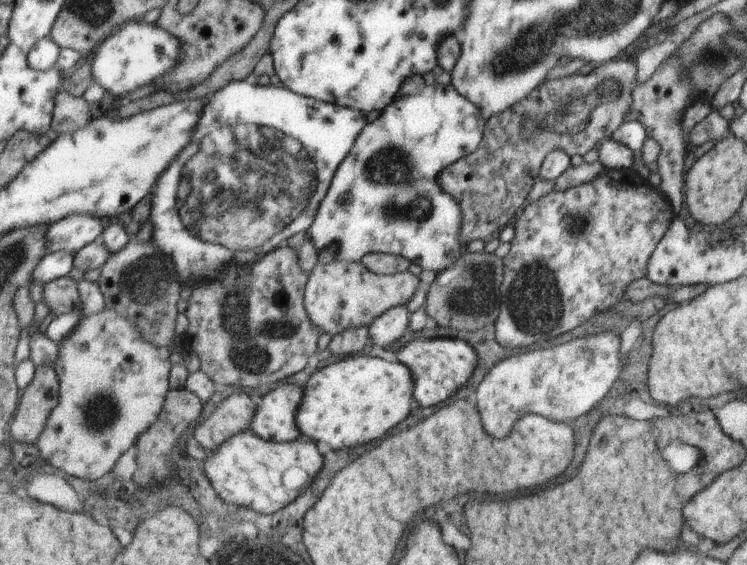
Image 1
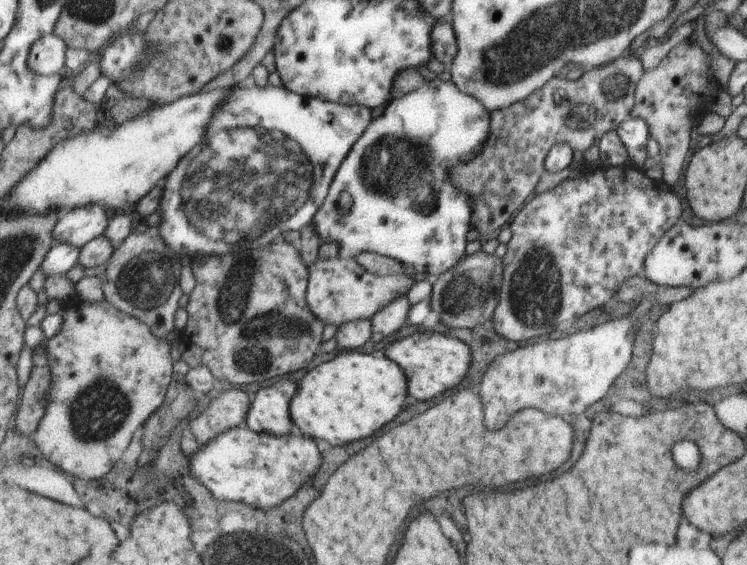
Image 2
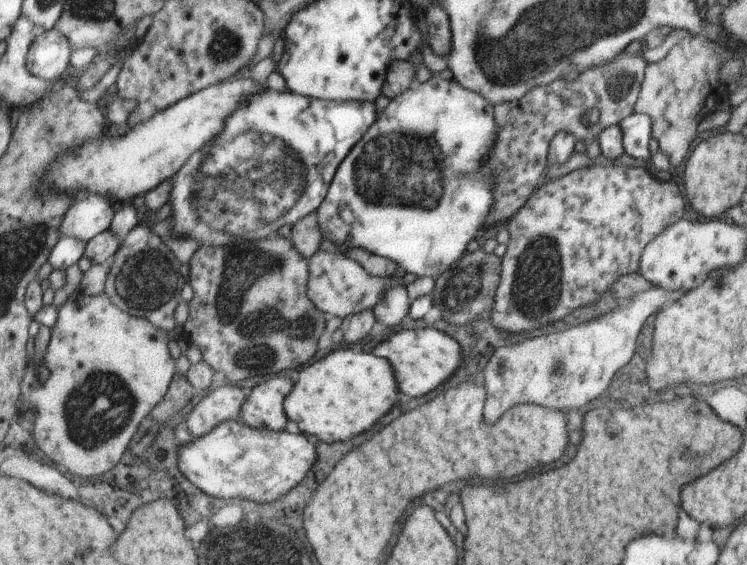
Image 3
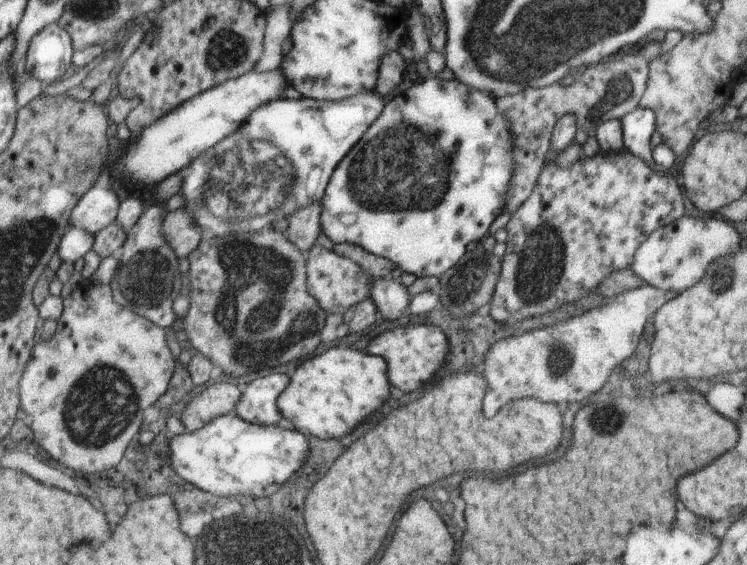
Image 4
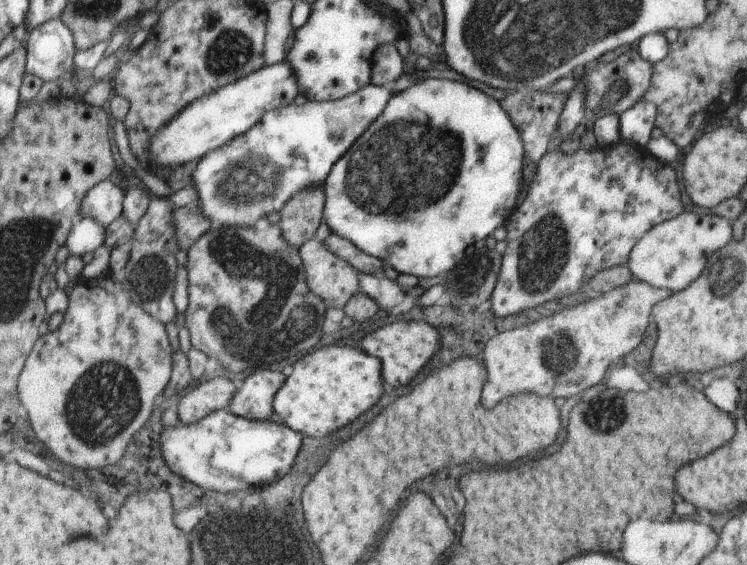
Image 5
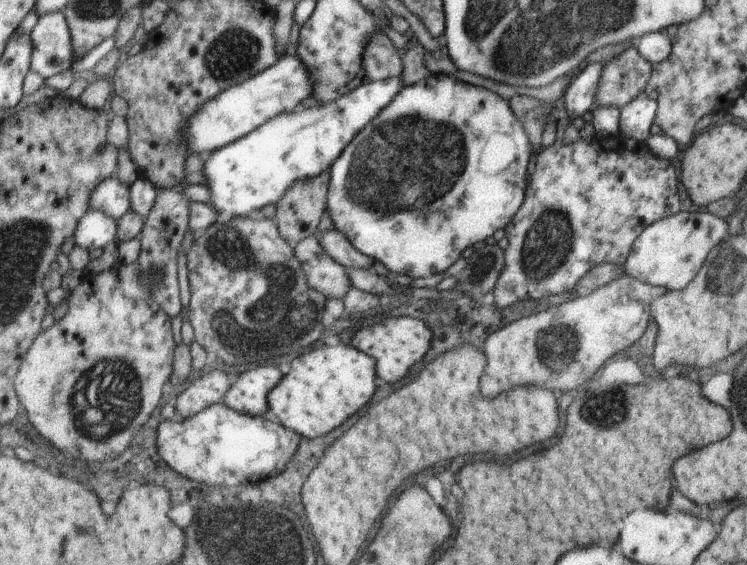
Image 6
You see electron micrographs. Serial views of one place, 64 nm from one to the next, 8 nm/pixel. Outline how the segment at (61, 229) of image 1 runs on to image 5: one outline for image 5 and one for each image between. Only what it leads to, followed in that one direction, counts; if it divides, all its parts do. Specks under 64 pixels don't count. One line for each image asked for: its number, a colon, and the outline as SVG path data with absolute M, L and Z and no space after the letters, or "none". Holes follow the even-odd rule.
2: M87 206L73 212L65 212L61 214L61 220L55 228L55 240L61 244L83 248L89 242L101 238L107 224L109 220L103 206Z
3: M81 198L73 204L73 208L69 208L61 224L61 238L77 238L89 244L109 230L113 216L115 212L109 206L109 198Z
4: M101 178L79 202L79 206L71 214L71 226L91 232L97 236L103 228L111 226L117 218L119 202L117 194L109 186L107 178Z
5: M107 178L87 194L87 198L83 200L81 216L87 220L97 220L101 226L109 226L121 216L123 198L123 192Z

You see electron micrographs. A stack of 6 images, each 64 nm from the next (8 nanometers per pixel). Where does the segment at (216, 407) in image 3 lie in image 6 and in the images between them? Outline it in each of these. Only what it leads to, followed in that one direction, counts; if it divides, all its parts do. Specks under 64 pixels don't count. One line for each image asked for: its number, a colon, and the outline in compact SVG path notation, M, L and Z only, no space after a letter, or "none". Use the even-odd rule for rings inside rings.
4: M215 380L213 386L205 388L201 394L195 394L193 400L185 406L181 412L181 424L187 434L199 432L213 420L233 414L239 400L241 392L235 388L235 384Z
5: M217 374L209 382L195 384L191 392L187 392L181 400L177 400L175 412L179 416L179 422L183 426L191 426L199 424L211 412L227 410L235 392L237 392L235 386L229 380L219 378Z
6: M211 370L203 378L199 376L193 380L179 396L173 398L173 408L177 414L177 420L191 420L193 416L201 414L209 406L223 404L227 390L233 384L229 384L227 376L219 370Z

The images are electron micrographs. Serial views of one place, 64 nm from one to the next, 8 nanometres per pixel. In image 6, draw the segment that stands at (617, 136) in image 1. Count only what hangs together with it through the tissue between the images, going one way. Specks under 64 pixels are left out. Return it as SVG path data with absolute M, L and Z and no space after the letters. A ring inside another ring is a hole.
M645 94L631 100L619 114L619 134L627 140L645 142L651 134L651 124L655 124L657 102L647 98Z

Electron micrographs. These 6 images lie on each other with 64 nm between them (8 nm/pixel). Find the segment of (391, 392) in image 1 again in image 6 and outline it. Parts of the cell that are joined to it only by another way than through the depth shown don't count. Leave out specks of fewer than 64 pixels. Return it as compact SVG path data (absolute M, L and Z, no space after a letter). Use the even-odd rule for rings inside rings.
M343 344L317 346L311 352L305 352L291 362L291 370L283 376L283 380L269 394L269 410L275 414L281 426L285 426L291 432L297 432L301 438L323 436L369 402L369 398L375 392L373 366L377 366L377 360L353 348L351 344L349 346L343 346Z

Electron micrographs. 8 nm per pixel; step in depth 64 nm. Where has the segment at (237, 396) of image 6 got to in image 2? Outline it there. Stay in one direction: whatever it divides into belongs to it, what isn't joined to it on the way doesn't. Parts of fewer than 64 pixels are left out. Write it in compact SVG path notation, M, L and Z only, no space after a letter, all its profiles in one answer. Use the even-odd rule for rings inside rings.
M285 378L283 382L275 382L271 386L265 386L261 390L257 390L255 400L251 400L251 410L247 412L245 418L245 426L257 434L269 434L269 436L291 436L289 430L293 426L291 420L291 400L297 396L297 384L289 382L289 378Z

